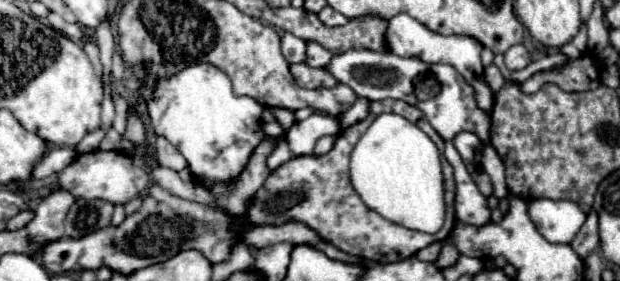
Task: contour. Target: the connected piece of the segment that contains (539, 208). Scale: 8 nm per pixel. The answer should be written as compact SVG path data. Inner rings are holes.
M538 198L530 202L528 212L536 230L548 242L560 244L570 244L586 220L586 214L580 210L580 206L570 200L554 202L548 198Z

